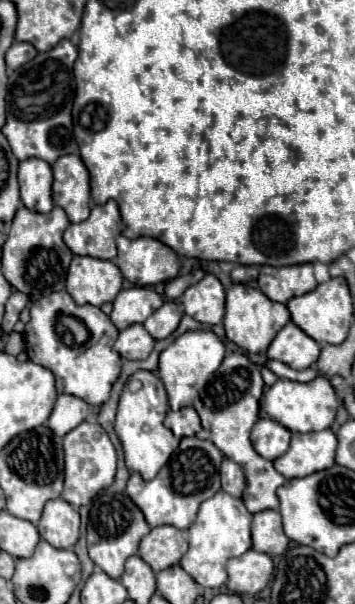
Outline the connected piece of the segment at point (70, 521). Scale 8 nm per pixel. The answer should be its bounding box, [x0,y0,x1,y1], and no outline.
[38,499,80,549]

